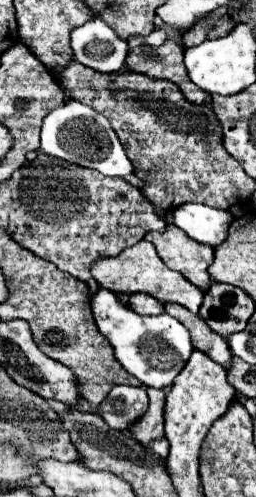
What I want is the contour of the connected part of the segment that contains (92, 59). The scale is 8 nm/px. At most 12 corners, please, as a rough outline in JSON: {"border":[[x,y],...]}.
{"border":[[97,17],[71,31],[79,63],[117,73],[127,43]]}

